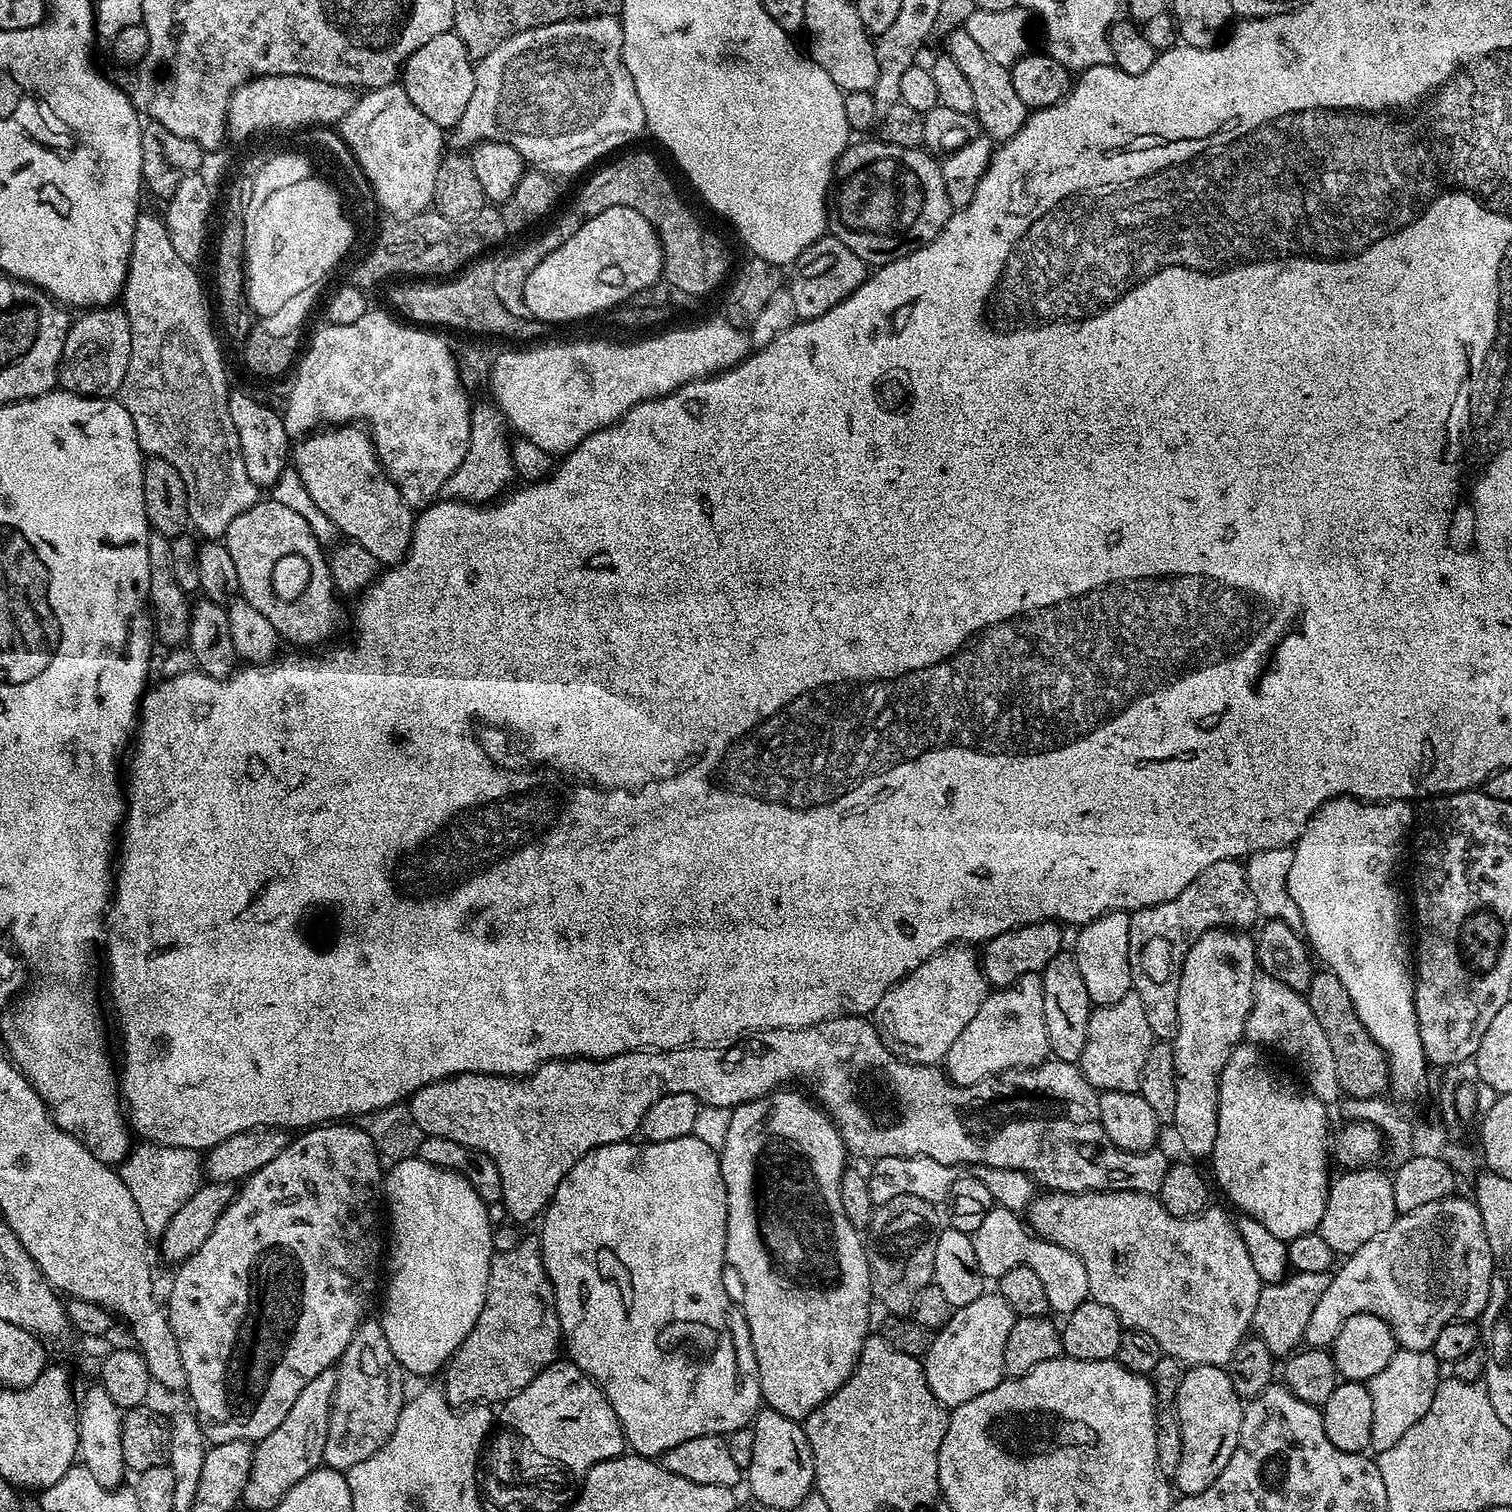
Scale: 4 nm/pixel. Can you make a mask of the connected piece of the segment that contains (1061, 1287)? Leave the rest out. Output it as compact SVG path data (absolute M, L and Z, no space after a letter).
M994 1206L983 1218L978 1230L971 1233L971 1238L979 1270L985 1279L998 1280L1002 1274L1012 1270L1023 1260L1041 1279L1047 1304L1053 1313L1067 1316L1089 1299L1089 1279L1085 1263L1073 1251L1034 1235L1024 1225L1023 1219L1010 1209Z

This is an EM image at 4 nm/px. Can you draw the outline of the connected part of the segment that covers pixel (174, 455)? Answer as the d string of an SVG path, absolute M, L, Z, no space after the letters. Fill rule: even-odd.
M148 210L141 211L140 217L136 219L134 246L128 263L128 281L124 283L122 293L122 309L128 316L130 324L130 360L126 376L122 379L118 399L130 414L130 422L134 422L134 430L138 434L141 452L149 457L170 462L174 466L174 470L178 470L178 474L184 476L188 487L188 518L191 527L197 528L195 531L201 537L220 538L230 526L230 522L234 522L234 518L238 518L238 514L250 510L250 506L254 506L256 501L261 499L262 492L258 485L252 481L250 474L246 474L246 465L242 462L242 446L238 446L238 430L230 418L230 410L228 409L230 385L228 386L228 376L224 373L224 356L220 353L220 344L216 341L215 334L212 333L211 322L208 321L208 304L204 301L204 288L200 285L199 278L196 277L196 271L197 269L193 265L182 262L182 258L178 258L178 250L174 250L174 242L170 242L170 234L167 226L164 225L163 215L157 214L155 216Z

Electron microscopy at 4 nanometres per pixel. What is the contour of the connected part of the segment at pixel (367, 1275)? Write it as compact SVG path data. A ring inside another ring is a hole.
M329 1122L301 1131L297 1136L300 1136L297 1140L296 1137L289 1139L286 1150L282 1150L282 1154L278 1154L274 1162L266 1162L266 1166L259 1168L253 1176L239 1185L218 1222L214 1222L210 1238L206 1238L206 1242L198 1246L196 1253L177 1267L180 1269L177 1270L176 1277L172 1280L172 1289L168 1292L166 1313L169 1326L178 1342L178 1350L181 1351L181 1362L184 1364L187 1380L186 1394L192 1399L191 1411L196 1413L196 1421L204 1431L205 1441L209 1445L239 1440L259 1442L278 1430L278 1426L282 1426L282 1418L290 1414L290 1406L298 1402L298 1394L302 1394L306 1382L318 1378L322 1370L333 1367L346 1346L350 1346L350 1338L354 1338L356 1327L363 1324L369 1315L368 1307L376 1296L376 1287L379 1284L381 1287L382 1284L380 1212L382 1216L382 1189L386 1172L370 1134L366 1134L363 1128L352 1122Z

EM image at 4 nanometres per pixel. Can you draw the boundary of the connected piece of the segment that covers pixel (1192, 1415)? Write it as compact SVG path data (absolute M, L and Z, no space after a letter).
M1197 1364L1189 1367L1178 1386L1174 1407L1182 1430L1182 1462L1174 1477L1174 1488L1180 1496L1202 1494L1206 1486L1222 1474L1238 1445L1245 1405L1230 1386L1227 1367L1219 1364Z

